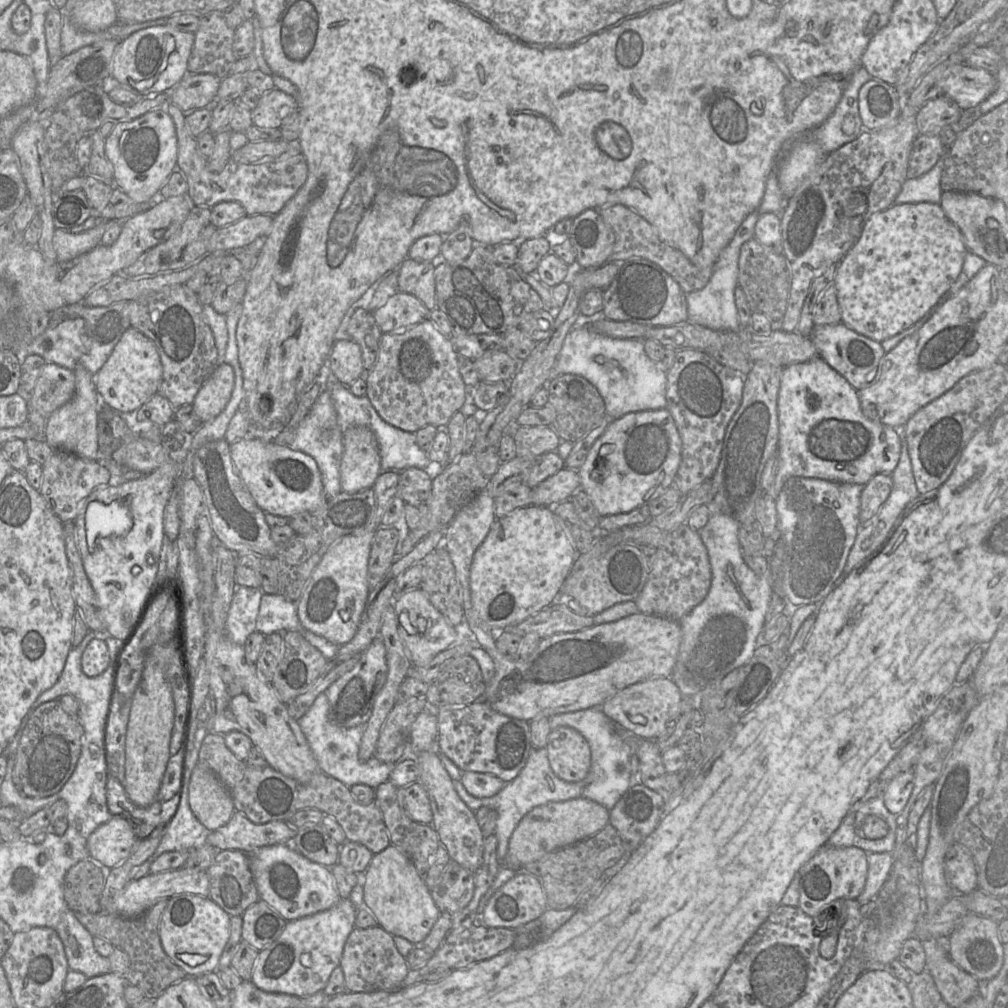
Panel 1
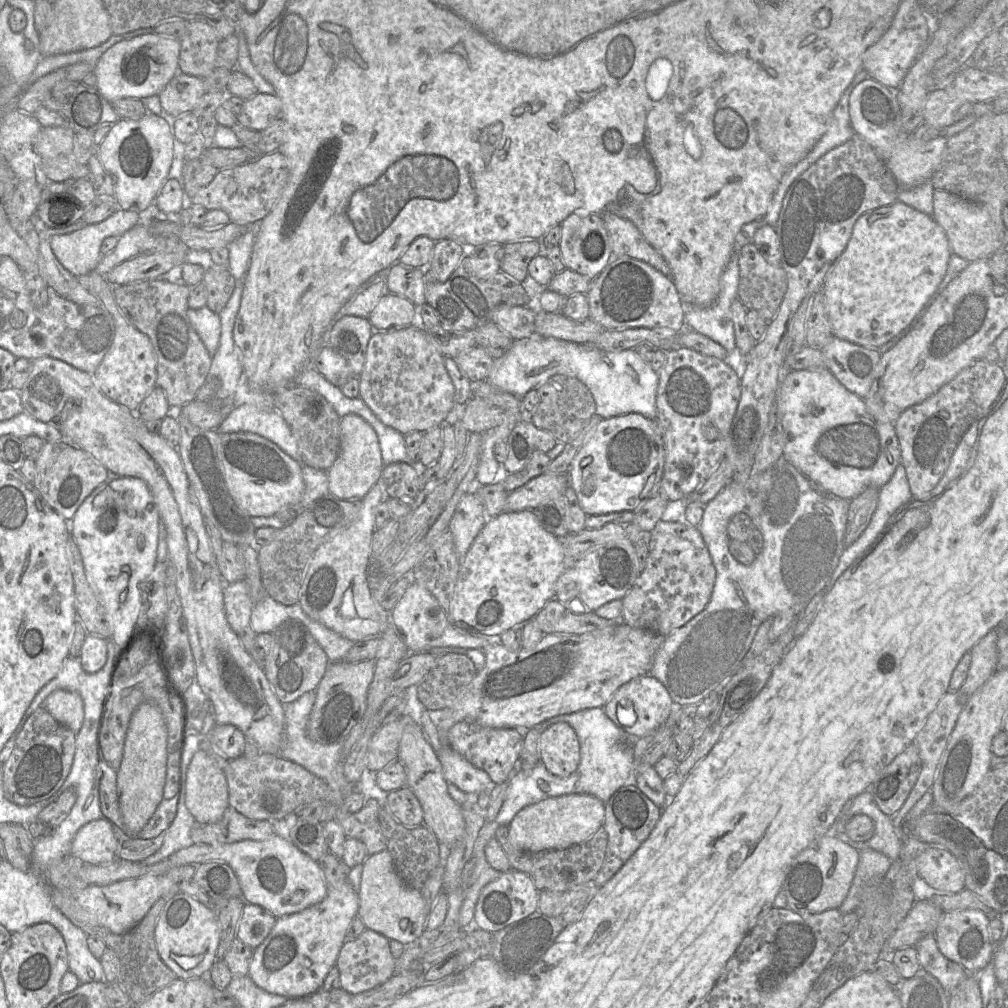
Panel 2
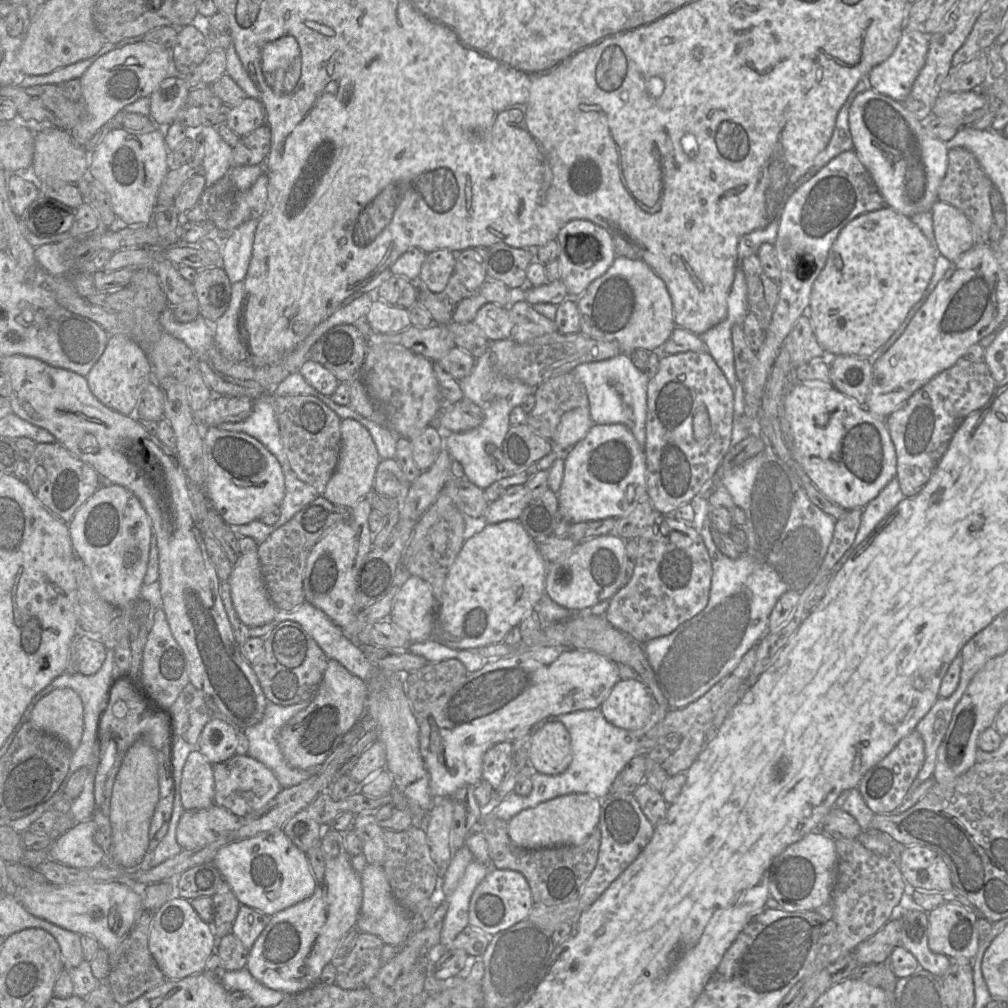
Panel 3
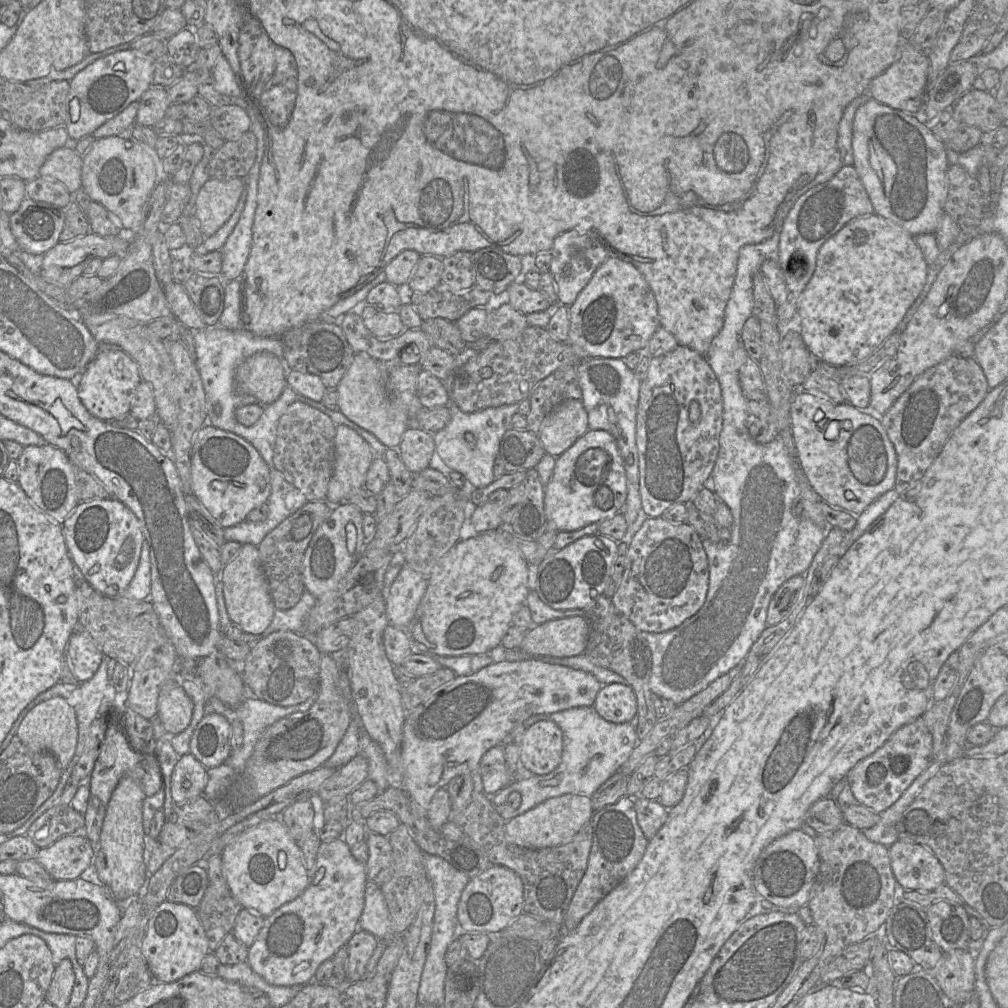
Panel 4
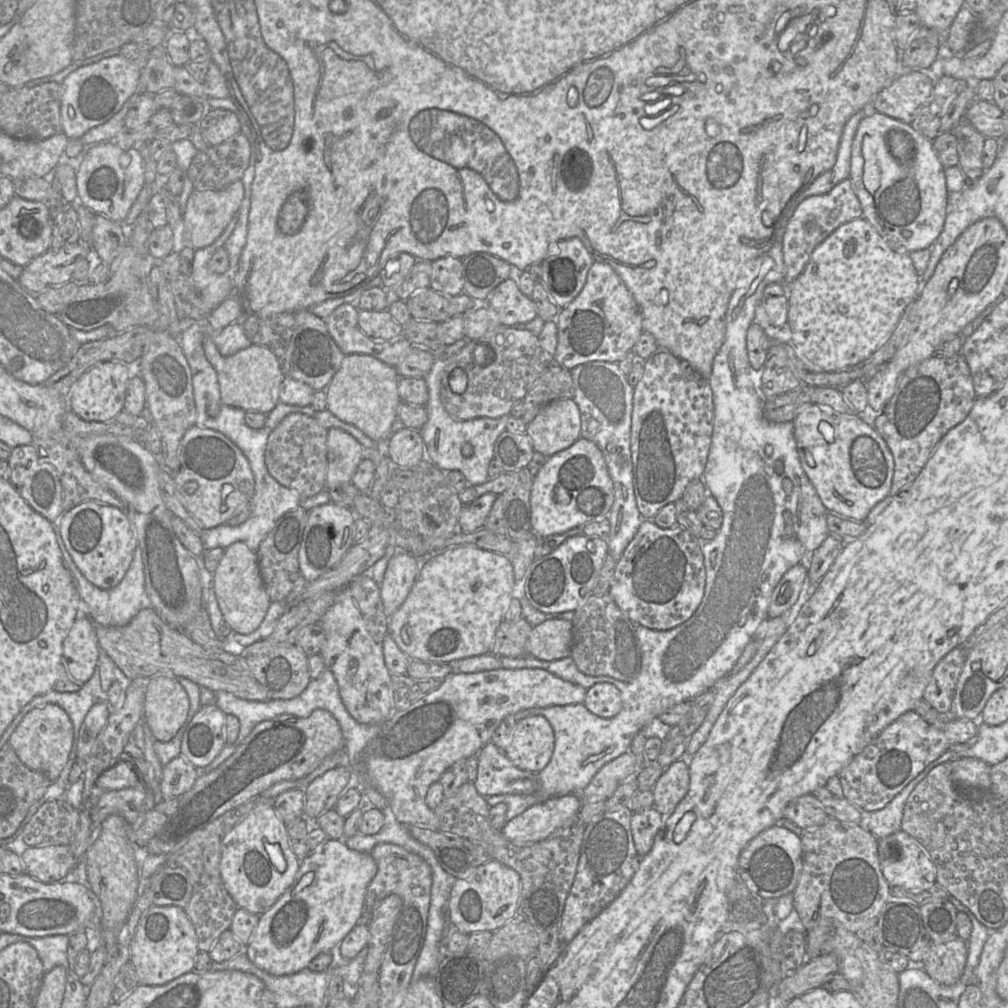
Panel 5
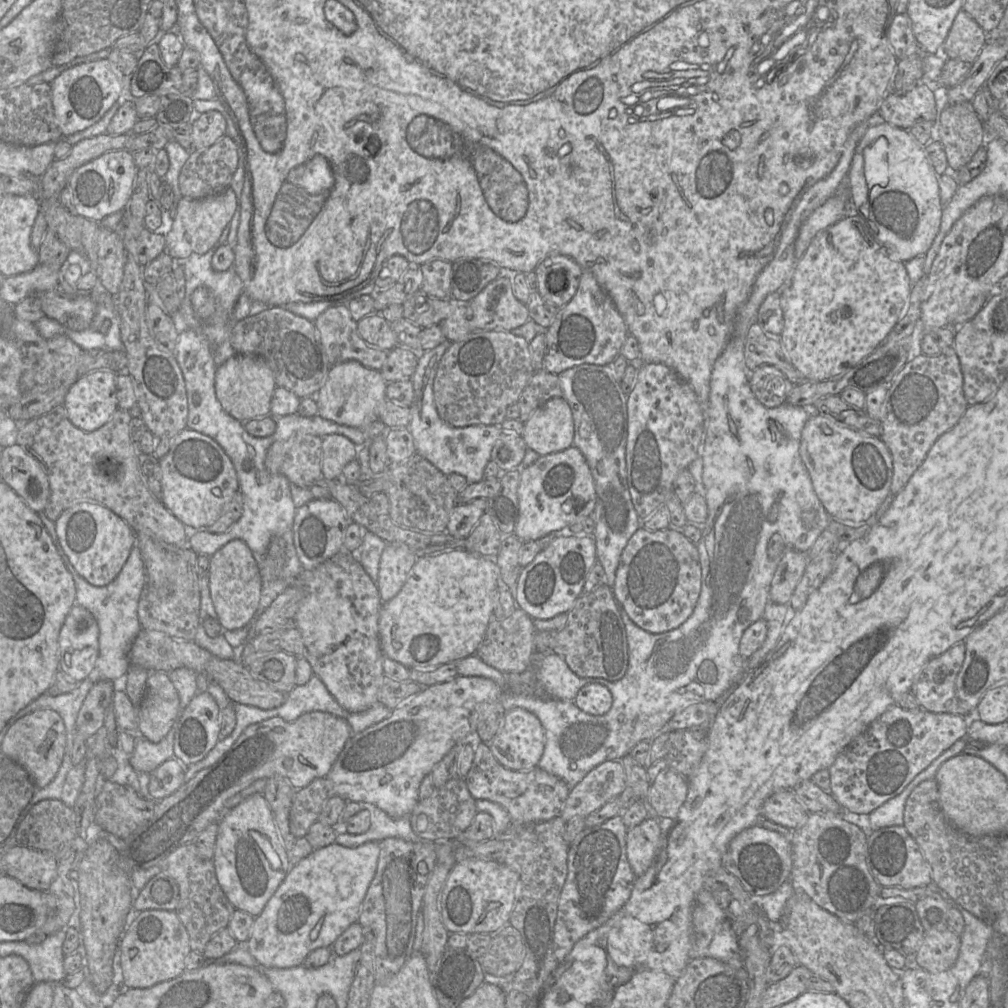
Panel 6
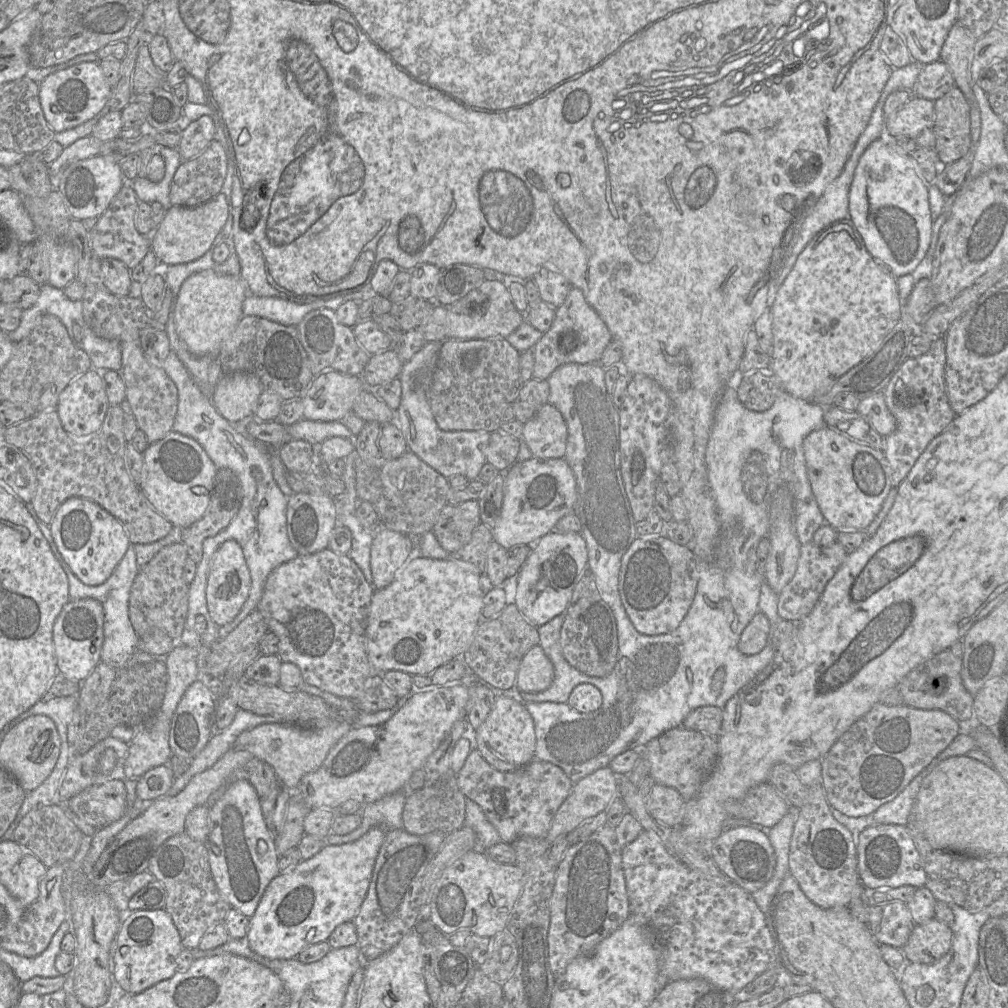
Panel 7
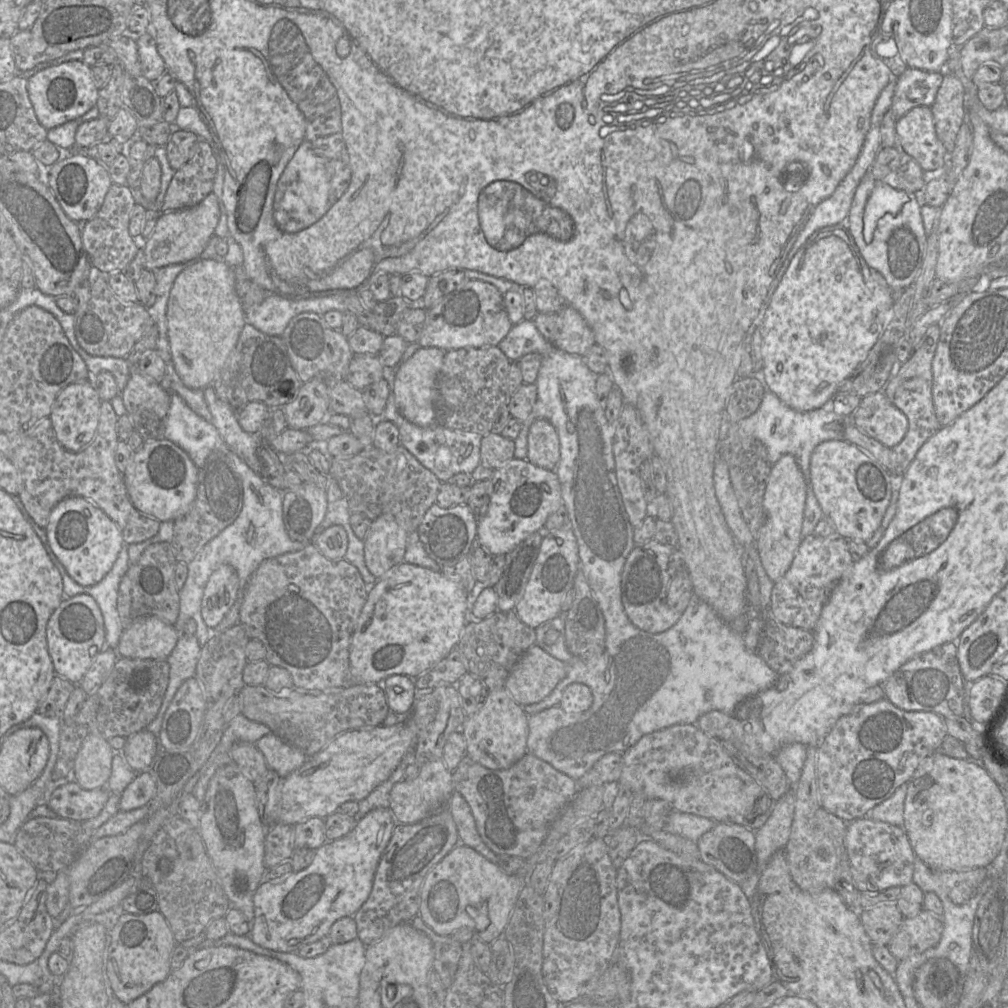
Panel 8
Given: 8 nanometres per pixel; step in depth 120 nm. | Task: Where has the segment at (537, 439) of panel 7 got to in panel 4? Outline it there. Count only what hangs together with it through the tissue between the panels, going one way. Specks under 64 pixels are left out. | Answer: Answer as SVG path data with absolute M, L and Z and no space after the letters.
M567 400L542 422L537 436L547 454L558 457L569 449L588 428L588 415L581 400Z

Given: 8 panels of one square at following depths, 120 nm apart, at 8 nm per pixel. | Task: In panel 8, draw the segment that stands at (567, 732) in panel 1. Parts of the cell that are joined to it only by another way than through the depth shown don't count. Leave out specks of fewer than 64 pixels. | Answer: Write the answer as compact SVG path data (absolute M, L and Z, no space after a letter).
M505 688L489 691L484 704L476 713L466 717L461 727L467 744L467 755L475 762L491 770L510 768L527 753L528 717L523 707L514 701Z

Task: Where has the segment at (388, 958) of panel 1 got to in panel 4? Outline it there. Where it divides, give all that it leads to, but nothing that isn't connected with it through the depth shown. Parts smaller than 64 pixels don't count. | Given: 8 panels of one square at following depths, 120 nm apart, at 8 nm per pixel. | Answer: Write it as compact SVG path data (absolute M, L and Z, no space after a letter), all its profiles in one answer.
M358 929L347 942L348 961L346 980L349 983L360 981L366 973L366 965L379 944L373 934Z

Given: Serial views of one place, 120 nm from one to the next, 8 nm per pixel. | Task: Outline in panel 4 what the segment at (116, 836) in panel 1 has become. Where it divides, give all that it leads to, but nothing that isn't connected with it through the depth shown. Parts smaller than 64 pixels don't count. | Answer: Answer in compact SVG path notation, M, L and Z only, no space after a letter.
M82 833L59 838L51 845L40 848L35 859L44 867L53 880L73 880L91 863L94 863L95 846Z

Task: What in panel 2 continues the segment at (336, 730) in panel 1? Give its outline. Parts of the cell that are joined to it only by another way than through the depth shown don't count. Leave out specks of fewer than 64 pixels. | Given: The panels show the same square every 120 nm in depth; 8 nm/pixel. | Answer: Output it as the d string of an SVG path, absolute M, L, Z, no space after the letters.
M309 691L301 695L295 701L284 705L285 713L285 733L284 743L280 751L280 756L295 762L312 774L322 778L334 789L348 792L354 786L344 775L343 758L343 742L336 742L332 744L321 744L311 740L306 732L307 722L316 700L316 691Z

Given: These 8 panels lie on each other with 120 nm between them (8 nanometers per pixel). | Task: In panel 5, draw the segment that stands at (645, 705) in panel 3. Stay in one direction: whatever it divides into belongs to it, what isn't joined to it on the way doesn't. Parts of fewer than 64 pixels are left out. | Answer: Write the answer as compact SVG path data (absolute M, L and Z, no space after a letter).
M596 683L586 691L583 704L593 714L602 718L616 716L623 707L619 689L610 683Z

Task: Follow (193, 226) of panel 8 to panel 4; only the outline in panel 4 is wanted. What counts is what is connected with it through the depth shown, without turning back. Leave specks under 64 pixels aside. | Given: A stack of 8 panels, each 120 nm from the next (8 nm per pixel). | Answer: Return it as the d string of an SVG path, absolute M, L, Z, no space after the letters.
M245 178L209 179L201 187L196 199L196 216L201 223L204 240L215 234L231 217L245 187Z

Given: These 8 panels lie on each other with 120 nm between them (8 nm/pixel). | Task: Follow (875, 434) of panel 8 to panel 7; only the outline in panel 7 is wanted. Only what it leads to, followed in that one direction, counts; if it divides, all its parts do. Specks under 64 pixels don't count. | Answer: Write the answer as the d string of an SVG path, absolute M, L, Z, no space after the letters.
M878 392L860 400L857 412L871 423L883 437L892 434L896 429L896 420L889 411L883 392Z

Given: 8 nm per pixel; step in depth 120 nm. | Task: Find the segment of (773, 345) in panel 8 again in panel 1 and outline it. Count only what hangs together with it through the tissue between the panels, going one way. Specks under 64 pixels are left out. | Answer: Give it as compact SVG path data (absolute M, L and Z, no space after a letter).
M893 204L874 213L861 236L837 265L836 288L841 322L867 338L882 342L906 330L924 317L958 278L967 253L963 235L945 215L940 204Z

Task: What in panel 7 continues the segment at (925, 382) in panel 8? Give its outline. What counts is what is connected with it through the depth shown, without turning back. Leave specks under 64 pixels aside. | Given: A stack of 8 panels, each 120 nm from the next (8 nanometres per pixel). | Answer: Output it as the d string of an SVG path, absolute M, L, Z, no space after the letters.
M933 338L930 349L919 357L906 359L883 391L897 424L895 431L884 440L884 454L891 468L891 487L896 490L929 443L955 419L946 393L945 365L945 339Z

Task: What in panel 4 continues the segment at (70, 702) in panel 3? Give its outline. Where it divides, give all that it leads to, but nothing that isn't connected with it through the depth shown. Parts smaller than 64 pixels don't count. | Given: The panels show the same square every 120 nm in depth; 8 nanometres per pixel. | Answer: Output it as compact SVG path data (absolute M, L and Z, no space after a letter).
M62 697L45 700L28 711L16 735L28 750L52 753L64 770L75 754L78 740L78 722L75 711Z

